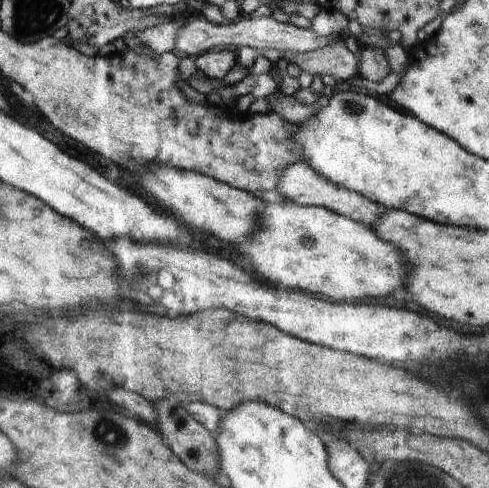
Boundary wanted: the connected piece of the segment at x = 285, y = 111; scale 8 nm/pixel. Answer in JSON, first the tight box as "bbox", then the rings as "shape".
{"bbox":[269,92,330,124],"shape":[[[281,92],[274,94],[271,95],[273,97],[269,97],[269,102],[272,103],[272,110],[294,124],[303,123],[311,116],[318,114],[319,109],[327,107],[330,101],[330,97],[323,94],[315,105],[301,105],[293,95],[285,95],[282,100],[282,97],[278,96],[279,94],[282,95]]]}

